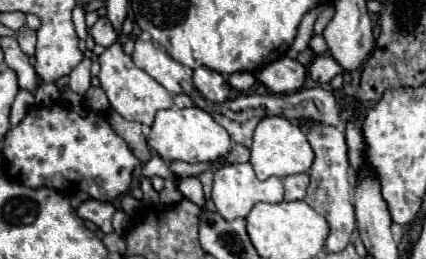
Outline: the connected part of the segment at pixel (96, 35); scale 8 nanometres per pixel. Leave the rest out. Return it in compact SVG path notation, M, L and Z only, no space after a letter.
M107 17L97 19L97 23L91 27L91 37L95 39L97 45L103 45L103 47L109 47L117 41L117 33L115 33L111 21L107 21Z

